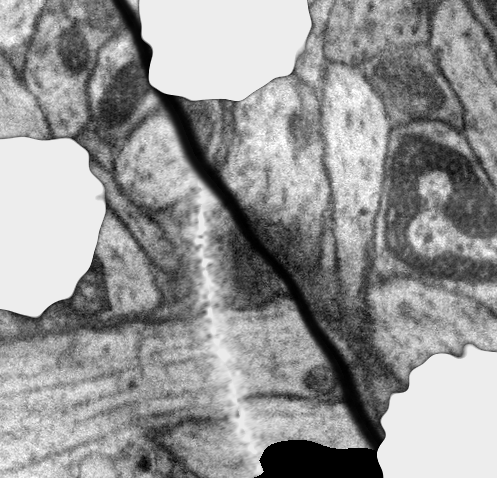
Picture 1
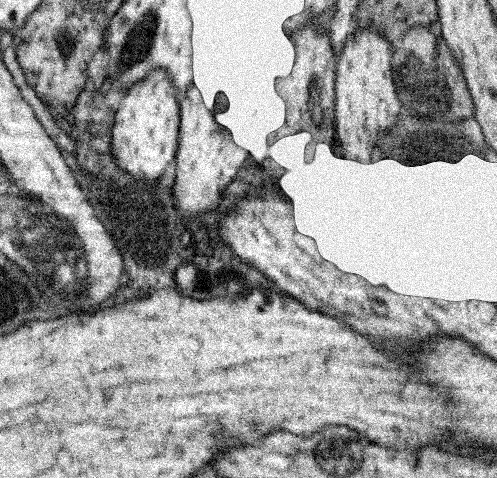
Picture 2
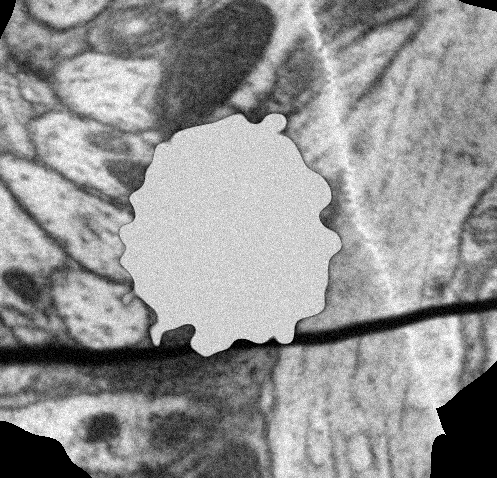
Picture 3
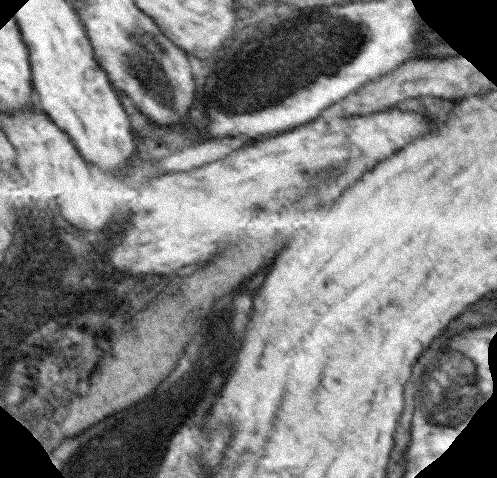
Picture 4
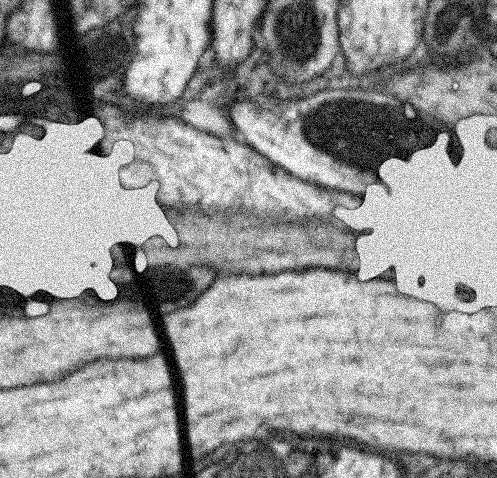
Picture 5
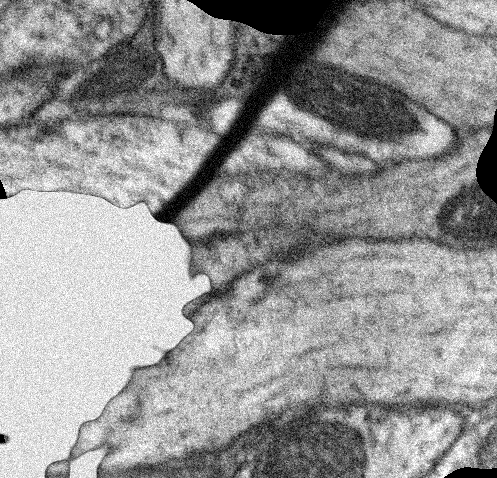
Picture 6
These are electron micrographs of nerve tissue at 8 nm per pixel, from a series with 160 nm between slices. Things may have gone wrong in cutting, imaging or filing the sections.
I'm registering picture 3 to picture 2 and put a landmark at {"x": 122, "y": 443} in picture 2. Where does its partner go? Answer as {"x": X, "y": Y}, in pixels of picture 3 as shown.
{"x": 401, "y": 420}

